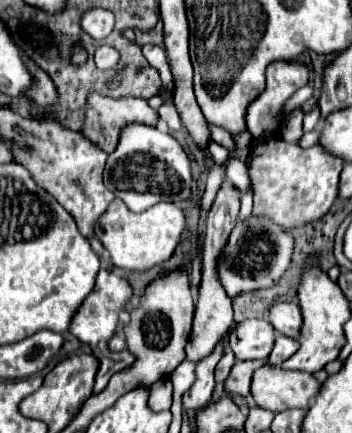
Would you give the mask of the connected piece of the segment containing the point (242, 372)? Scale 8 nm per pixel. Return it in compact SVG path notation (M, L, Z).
M268 359L266 361L238 361L232 367L230 377L226 379L226 391L242 395L242 397L248 397L250 395L252 375L254 375L256 369L260 369L264 365L268 365Z

